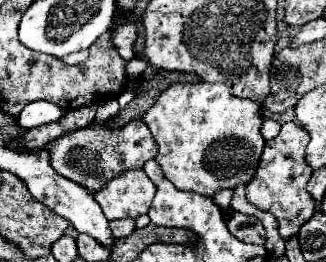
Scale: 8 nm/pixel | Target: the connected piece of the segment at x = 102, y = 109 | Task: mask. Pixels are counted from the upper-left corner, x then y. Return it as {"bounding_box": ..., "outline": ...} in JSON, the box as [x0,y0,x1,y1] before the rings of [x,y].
{"bounding_box":[95,100,119,124],"outline":[[[107,100],[107,102],[99,104],[95,120],[97,120],[99,124],[103,124],[103,122],[107,122],[111,116],[115,116],[117,112],[119,112],[119,104],[117,104],[117,100]]]}

